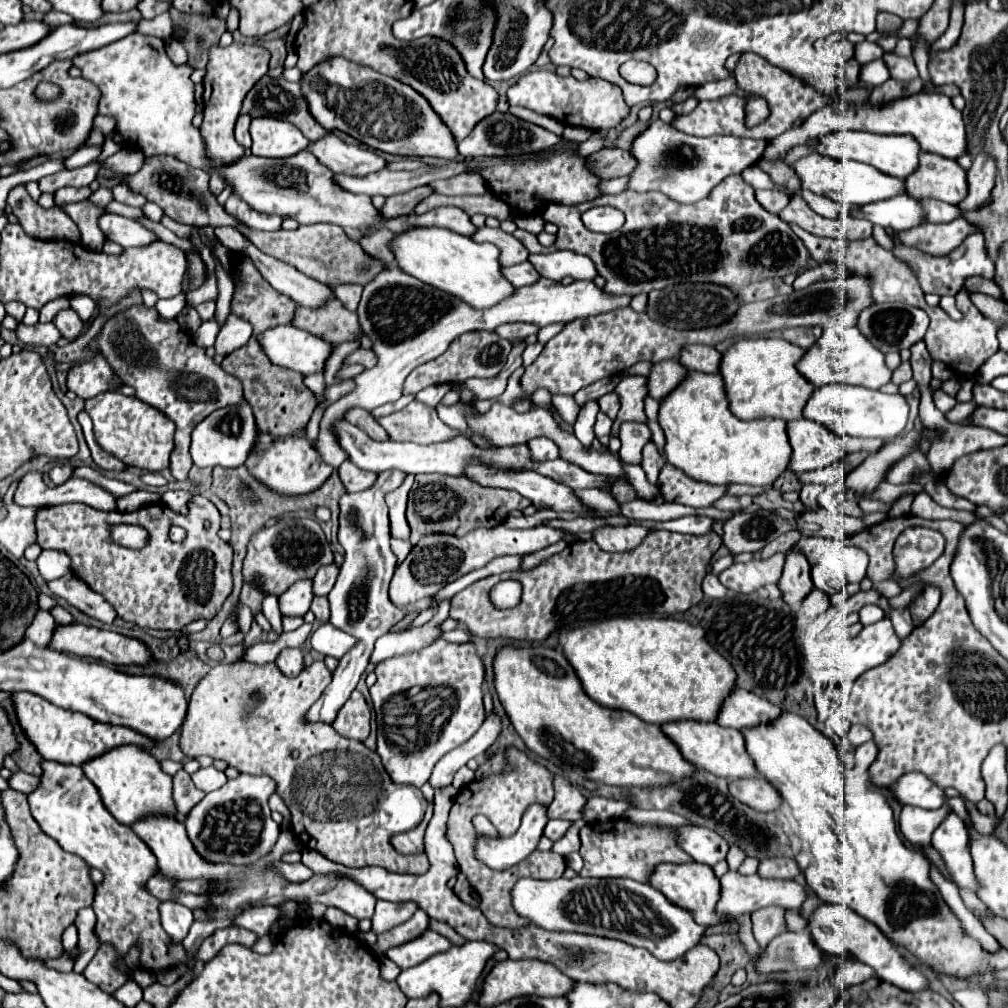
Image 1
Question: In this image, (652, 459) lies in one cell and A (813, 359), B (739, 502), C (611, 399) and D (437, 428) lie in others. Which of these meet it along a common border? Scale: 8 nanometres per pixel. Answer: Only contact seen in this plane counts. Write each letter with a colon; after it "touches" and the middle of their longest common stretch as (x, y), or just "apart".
A: apart
B: apart
C: apart
D: apart

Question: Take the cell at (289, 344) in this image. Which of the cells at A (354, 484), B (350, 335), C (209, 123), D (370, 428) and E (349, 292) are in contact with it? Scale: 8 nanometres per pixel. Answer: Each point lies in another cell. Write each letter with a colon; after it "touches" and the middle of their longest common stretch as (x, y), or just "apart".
A: apart
B: touches (312, 334)
C: apart
D: apart
E: apart

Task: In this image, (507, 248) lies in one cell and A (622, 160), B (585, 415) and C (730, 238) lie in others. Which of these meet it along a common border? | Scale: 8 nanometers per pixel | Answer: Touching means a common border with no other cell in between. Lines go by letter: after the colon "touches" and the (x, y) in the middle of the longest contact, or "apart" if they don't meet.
A: apart
B: apart
C: touches (521, 243)

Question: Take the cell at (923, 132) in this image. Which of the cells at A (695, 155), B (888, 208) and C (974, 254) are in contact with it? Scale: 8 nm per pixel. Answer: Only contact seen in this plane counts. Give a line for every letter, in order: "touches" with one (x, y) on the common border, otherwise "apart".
A: touches (764, 149)
B: apart
C: apart

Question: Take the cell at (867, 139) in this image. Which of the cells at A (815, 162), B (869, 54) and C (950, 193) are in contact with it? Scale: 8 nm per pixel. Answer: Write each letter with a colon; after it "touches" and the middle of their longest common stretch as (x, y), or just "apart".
A: touches (860, 162)
B: apart
C: touches (916, 167)

